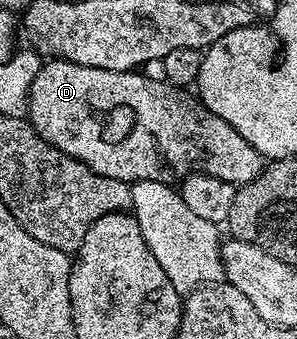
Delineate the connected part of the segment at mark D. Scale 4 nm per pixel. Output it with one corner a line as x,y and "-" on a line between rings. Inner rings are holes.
61,58
47,59
43,63
42,69
36,74
36,78
30,87
30,99
28,101
30,125
34,127
36,134
40,134
40,138
44,138
49,144
56,146
56,150
64,150
64,154
84,162
84,166
88,166
96,174
104,174
104,178
116,178
127,182
151,180
152,182
164,182
165,184
173,185
175,182
183,180
185,176
202,171
204,174
212,174
212,178
224,178
224,182
241,186
252,182
259,176
264,167
263,156
247,140
240,138
240,134
236,134
236,130
232,130
232,126
228,126
228,122
224,122
224,118
212,114
212,110
208,110
202,105
197,95
191,94
187,89
168,84
162,78
153,80
152,77
145,76
144,73
145,71
142,70
121,72
120,70
104,70
103,68
93,68
92,66
80,66
79,64
73,64
71,60

